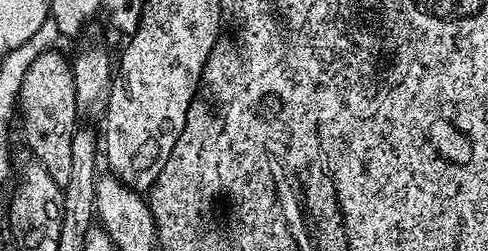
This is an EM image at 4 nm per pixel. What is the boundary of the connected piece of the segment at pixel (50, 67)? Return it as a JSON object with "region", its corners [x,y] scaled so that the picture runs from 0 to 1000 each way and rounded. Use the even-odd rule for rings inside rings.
{"region":[[[100,195],[82,215],[47,311],[45,351],[35,394],[37,442],[45,466],[49,554],[64,622],[102,689],[111,729],[125,753],[139,737],[145,709],[145,582],[150,530],[160,514],[156,466],[162,434],[154,402],[154,323],[145,247]]]}

